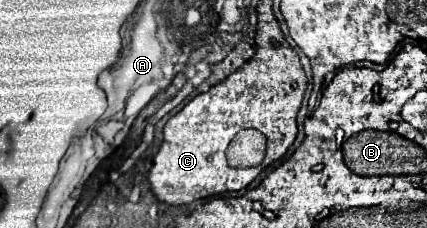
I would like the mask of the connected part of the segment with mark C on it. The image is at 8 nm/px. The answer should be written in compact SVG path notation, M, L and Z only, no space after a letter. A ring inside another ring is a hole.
M277 20L257 26L257 54L235 70L229 78L213 86L209 92L197 94L165 124L165 140L153 158L149 172L151 190L159 202L181 206L201 198L209 198L223 192L237 192L247 188L271 162L279 160L295 142L298 125L295 116L301 108L305 94L305 72L299 56L285 42ZM265 60L271 62L265 62ZM261 98L261 104L259 104ZM255 128L267 138L265 160L251 170L235 170L225 160L225 150L237 130Z

